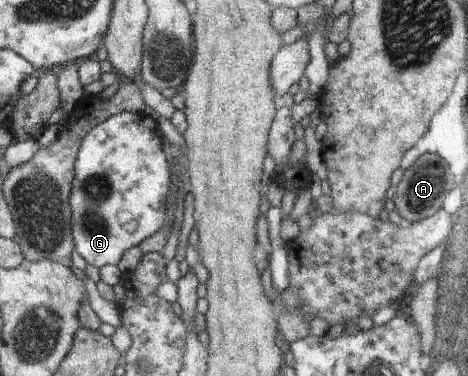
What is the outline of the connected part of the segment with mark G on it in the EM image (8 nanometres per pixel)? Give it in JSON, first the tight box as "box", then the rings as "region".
{"box":[69,111,170,268],"region":[[[124,111],[98,126],[92,127],[82,139],[73,162],[74,178],[70,191],[69,205],[71,231],[76,252],[88,264],[100,268],[104,265],[117,265],[123,254],[163,225],[166,214],[166,196],[170,192],[170,168],[166,154],[162,151],[161,130],[158,122],[144,112]]]}

